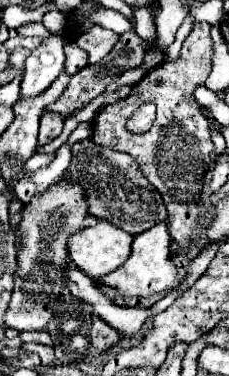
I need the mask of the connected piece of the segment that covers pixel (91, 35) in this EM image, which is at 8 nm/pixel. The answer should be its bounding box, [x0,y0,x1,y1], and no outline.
[77,25,119,63]

